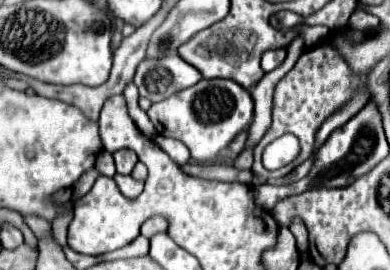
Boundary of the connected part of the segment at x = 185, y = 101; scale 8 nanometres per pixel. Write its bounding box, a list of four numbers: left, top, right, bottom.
[147,80,253,164]

